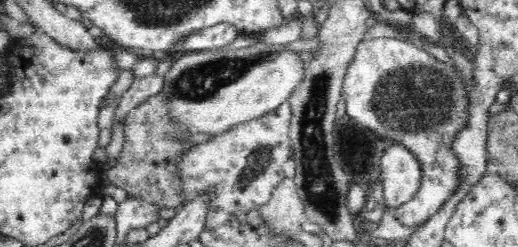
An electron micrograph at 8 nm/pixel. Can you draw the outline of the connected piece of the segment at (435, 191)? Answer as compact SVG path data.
M403 37L362 40L349 63L342 84L347 114L360 127L399 143L420 164L420 186L406 203L393 209L405 226L418 226L436 215L463 185L463 163L455 151L458 131L471 117L470 90L456 67L438 61L421 45Z

